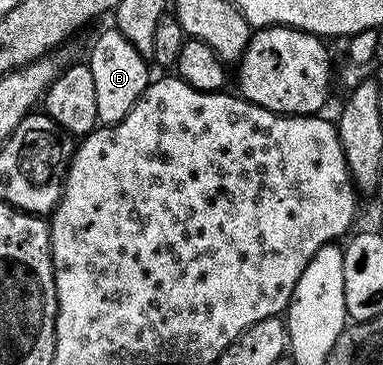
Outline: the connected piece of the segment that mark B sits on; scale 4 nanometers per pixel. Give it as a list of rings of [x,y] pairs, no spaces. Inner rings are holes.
[[[117,28],[109,29],[95,40],[90,58],[88,57],[88,65],[92,68],[92,77],[96,84],[96,116],[99,123],[107,126],[124,120],[124,116],[132,112],[136,100],[140,100],[152,81],[147,59],[142,58],[140,52],[136,52],[136,48],[128,44],[128,40],[124,40]]]

